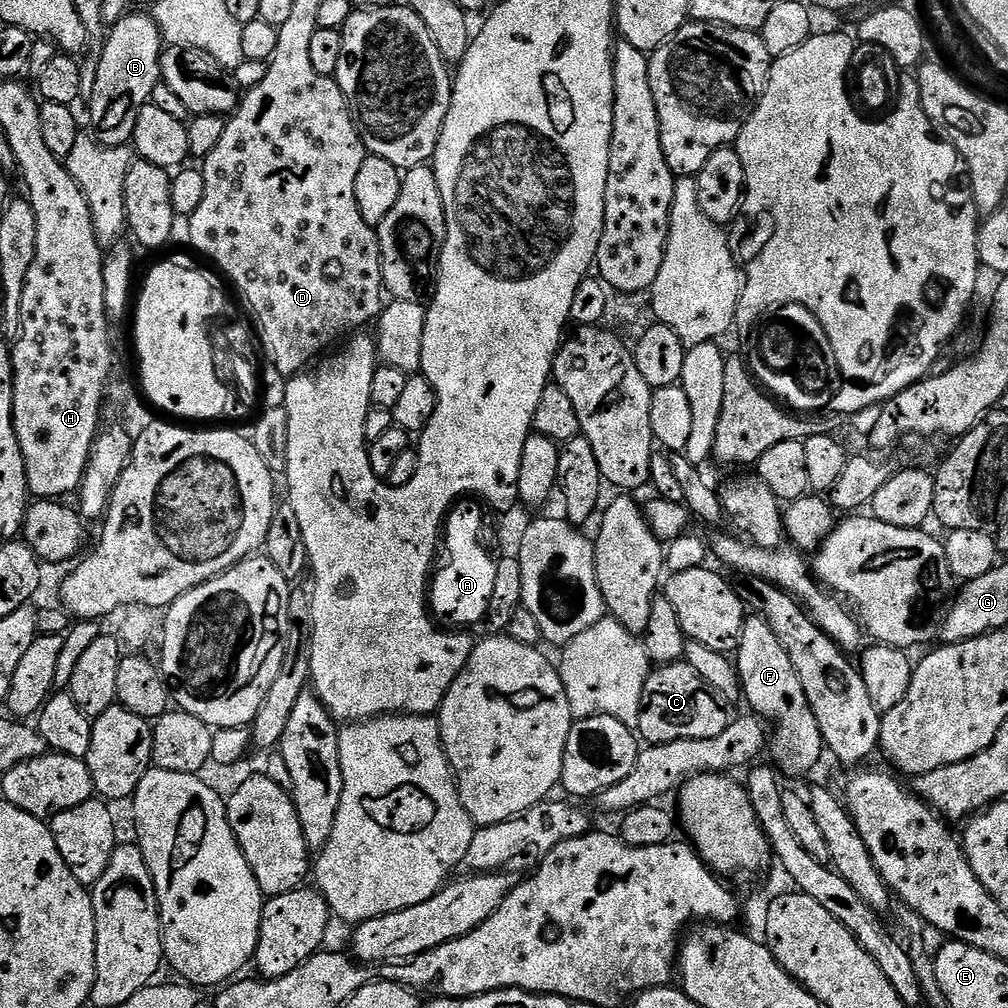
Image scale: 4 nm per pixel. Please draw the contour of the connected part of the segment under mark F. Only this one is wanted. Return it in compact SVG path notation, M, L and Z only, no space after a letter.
M752 614L745 619L734 663L740 676L743 699L748 699L752 707L749 709L761 720L776 726L770 734L771 763L785 777L800 776L810 771L819 762L820 755L825 755L824 739L814 718L814 710L806 698L806 690L802 690L802 682L794 670L794 662L790 662L790 654L782 650L782 642L778 642L774 630L770 630L760 616Z

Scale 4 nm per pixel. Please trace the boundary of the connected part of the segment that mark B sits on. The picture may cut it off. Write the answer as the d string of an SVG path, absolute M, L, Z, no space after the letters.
M126 14L111 25L104 41L102 58L98 63L98 76L91 99L87 101L88 112L96 123L95 139L102 147L122 147L131 141L139 112L152 99L160 83L160 58L166 41L160 34L151 15Z

